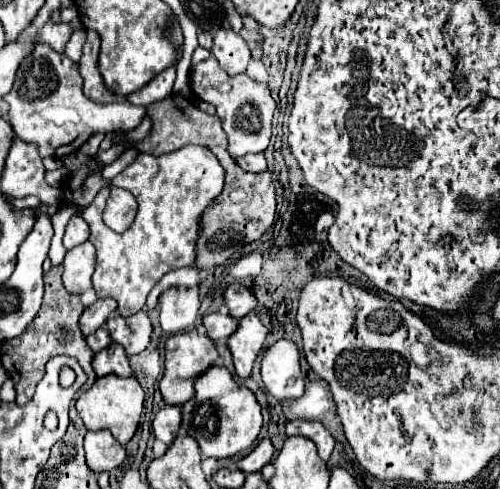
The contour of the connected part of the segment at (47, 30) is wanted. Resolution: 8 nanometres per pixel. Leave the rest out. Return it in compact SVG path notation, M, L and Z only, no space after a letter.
M48 19L44 23L40 39L44 43L48 43L52 49L56 49L58 53L62 53L66 43L68 43L68 39L70 39L70 35L72 35L72 25L68 25L68 23L54 23L52 19Z

